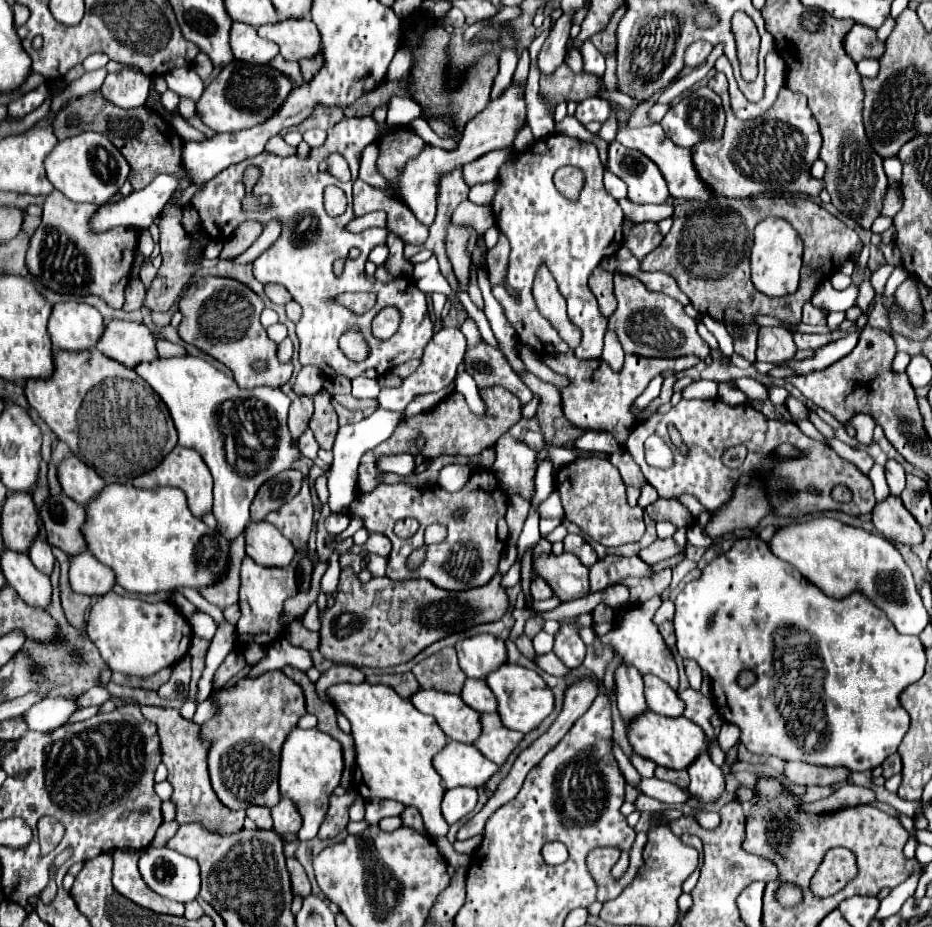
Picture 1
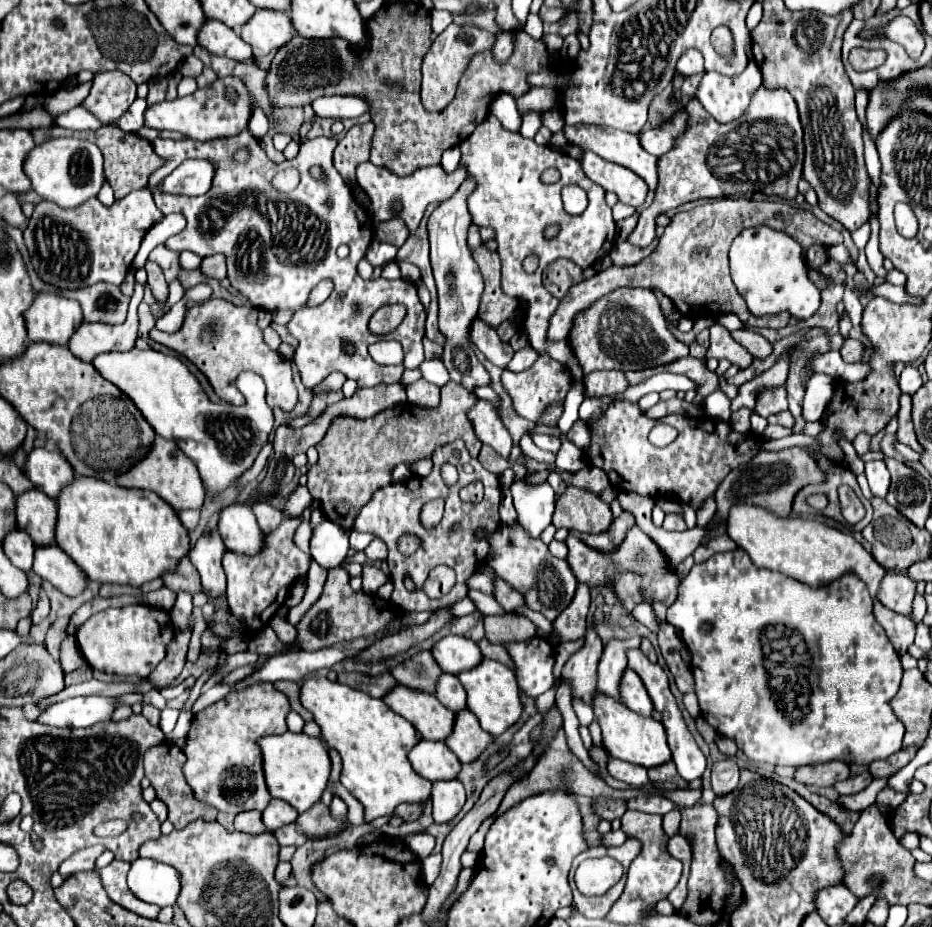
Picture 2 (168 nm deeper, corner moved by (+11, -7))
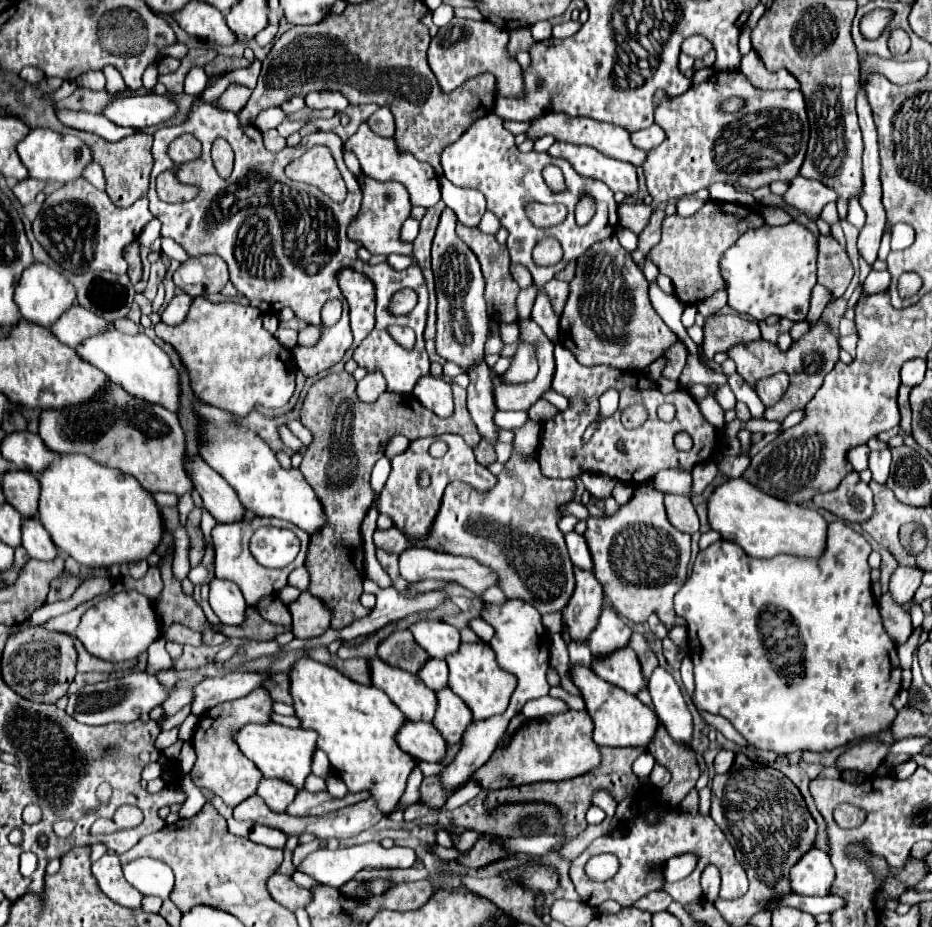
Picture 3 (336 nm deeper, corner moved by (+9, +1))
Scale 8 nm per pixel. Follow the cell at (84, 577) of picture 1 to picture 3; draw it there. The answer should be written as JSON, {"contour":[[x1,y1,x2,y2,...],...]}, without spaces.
{"contour":[[38,518,24,520,22,526,22,546,26,548,28,556,34,560,54,560,58,556,56,544,52,544,52,538,48,536,46,528,42,528]]}

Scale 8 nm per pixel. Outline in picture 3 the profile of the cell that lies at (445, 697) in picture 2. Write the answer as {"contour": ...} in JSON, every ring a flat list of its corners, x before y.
{"contour":[[430,658,424,664,424,668,418,672,418,676,434,692,438,692,440,688,446,688,448,686,448,666,444,664,444,660]]}

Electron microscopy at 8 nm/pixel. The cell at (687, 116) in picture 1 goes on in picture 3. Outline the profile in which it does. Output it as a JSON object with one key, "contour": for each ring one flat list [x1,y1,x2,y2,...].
{"contour":[[654,123,650,128,646,128,646,130,632,132,630,138,632,138,632,144,634,144,636,148,642,148,642,150,648,152,648,150,660,146,665,139,665,133,658,124]]}

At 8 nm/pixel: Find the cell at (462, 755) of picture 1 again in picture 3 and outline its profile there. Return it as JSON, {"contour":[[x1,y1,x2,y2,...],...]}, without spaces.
{"contour":[[406,722,396,734,396,742,420,762,442,762,446,758,446,740,430,722]]}

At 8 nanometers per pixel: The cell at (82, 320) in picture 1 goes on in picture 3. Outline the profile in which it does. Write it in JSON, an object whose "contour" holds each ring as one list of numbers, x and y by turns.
{"contour":[[34,262,28,270,24,270,16,292,14,292,14,302,20,308,20,314,24,320,50,328,74,302,76,302,76,288,72,288,72,284,54,268]]}

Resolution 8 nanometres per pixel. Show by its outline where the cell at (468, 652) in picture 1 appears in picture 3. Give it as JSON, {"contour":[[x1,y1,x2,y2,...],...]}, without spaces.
{"contour":[[420,620,410,626,412,634,416,636,416,642,432,656,432,658,444,658,460,646,460,632,458,628,440,622,440,620]]}

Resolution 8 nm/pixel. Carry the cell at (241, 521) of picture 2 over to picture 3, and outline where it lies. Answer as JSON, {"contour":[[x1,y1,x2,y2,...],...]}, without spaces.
{"contour":[[190,456,186,458,186,470,204,500,204,508,216,518,218,524,244,520,246,508,240,506,236,490,218,472,214,472,204,460,192,460]]}

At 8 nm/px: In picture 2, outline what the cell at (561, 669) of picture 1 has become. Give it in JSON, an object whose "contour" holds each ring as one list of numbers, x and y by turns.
{"contour":[[482,638,478,642,478,648,480,648,480,652,482,652,484,658,494,658,494,660,498,660,498,662,502,662,502,664,506,664,506,666,510,666,514,670,514,664,512,664,512,660,510,660,510,656,508,656,508,652,506,652,504,646,490,644,486,638]]}

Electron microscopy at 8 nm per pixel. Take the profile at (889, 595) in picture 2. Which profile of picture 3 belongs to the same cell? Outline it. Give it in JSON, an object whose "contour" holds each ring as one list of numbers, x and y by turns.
{"contour":[[884,592,882,598,878,600,880,614,882,614,882,624,888,632,888,636,900,646,908,640,912,632,912,618,904,610,904,604,898,604,890,592]]}

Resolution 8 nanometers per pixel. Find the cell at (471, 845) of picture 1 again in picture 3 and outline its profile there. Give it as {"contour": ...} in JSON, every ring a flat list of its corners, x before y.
{"contour":[[466,830,466,832,462,832,462,834,452,834,454,846,458,846,458,850,466,852,466,850,470,850,470,848,482,838,482,834,484,834,484,832,478,832,478,830]]}

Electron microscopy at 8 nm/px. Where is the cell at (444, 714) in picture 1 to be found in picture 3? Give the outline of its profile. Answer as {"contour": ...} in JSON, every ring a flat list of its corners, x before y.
{"contour":[[378,656,370,658,370,666,372,684,388,694,406,720,432,722,432,716,436,714,436,694,420,680,418,674,384,664]]}

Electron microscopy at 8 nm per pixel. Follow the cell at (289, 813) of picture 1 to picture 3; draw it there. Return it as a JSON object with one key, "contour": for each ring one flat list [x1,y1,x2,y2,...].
{"contour":[[264,778,258,786,258,796,266,802,266,806,272,810,272,812,286,812,286,808,292,804,294,796,296,796,296,788,284,780,268,780]]}

